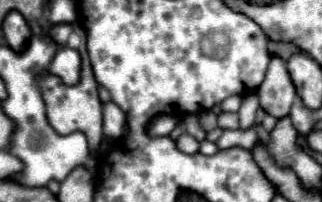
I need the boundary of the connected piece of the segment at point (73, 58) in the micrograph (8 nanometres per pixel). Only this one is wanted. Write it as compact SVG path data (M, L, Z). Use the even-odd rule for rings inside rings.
M62 46L52 58L50 72L56 74L64 84L76 84L80 80L80 54L78 50Z

